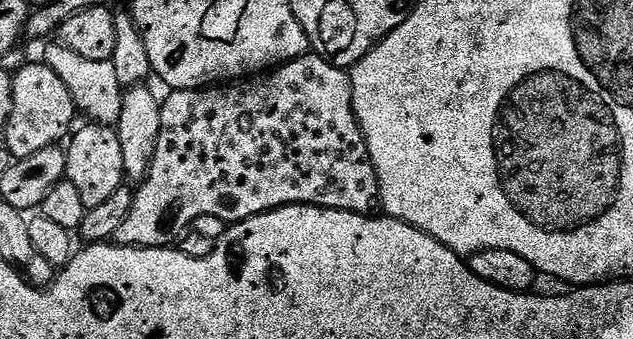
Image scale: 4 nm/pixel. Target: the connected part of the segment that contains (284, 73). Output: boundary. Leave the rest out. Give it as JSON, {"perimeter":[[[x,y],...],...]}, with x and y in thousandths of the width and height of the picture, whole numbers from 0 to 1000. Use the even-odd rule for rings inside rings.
{"perimeter":[[[482,159],[455,189],[444,189],[428,218],[412,221],[397,242],[367,242],[359,254],[330,254],[327,260],[292,260],[272,265],[258,286],[253,310],[256,372],[250,383],[246,440],[234,516],[213,558],[205,631],[186,667],[182,717],[207,732],[270,732],[289,696],[291,681],[306,655],[306,643],[343,637],[355,655],[393,649],[398,637],[412,637],[415,625],[431,625],[436,614],[460,614],[464,602],[494,602],[499,614],[532,614],[542,625],[588,631],[596,622],[600,552],[578,431],[578,407],[569,381],[566,348],[559,336],[556,298],[556,227],[545,204],[523,189],[498,159]]]}

